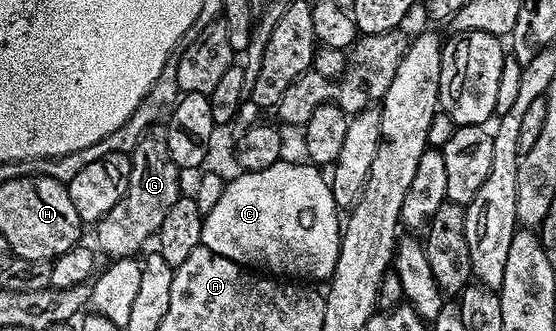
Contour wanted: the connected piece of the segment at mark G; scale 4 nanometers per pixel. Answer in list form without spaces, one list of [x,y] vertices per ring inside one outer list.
[[[156,125],[147,130],[137,141],[135,150],[130,152],[131,172],[129,173],[129,189],[125,189],[125,197],[105,213],[99,222],[94,224],[95,239],[99,242],[98,250],[111,255],[112,260],[126,259],[134,256],[147,242],[154,240],[161,229],[161,221],[165,221],[165,213],[173,209],[173,205],[181,198],[179,191],[179,175],[181,168],[169,157],[169,141],[167,128]]]

